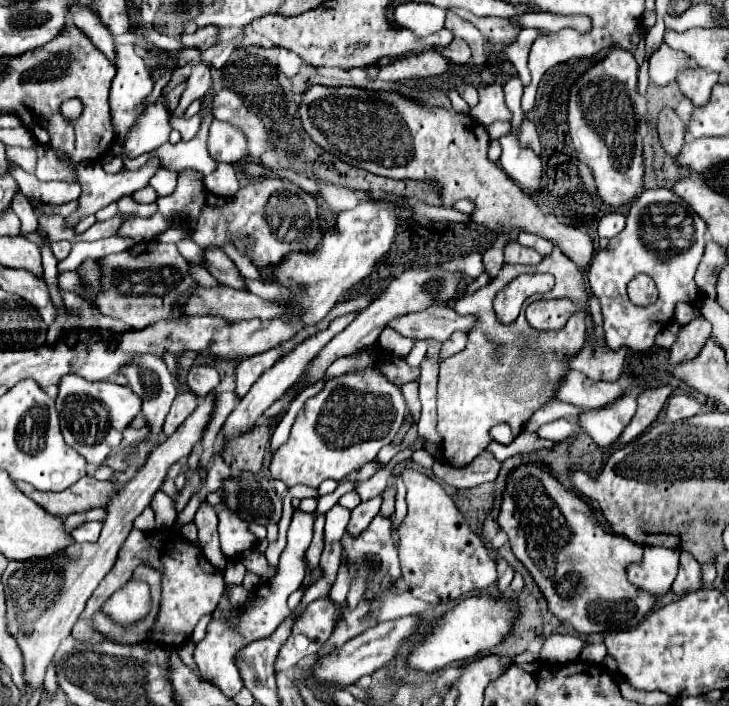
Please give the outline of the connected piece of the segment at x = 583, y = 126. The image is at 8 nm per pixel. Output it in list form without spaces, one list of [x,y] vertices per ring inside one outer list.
[[[613,48],[605,60],[595,62],[587,74],[581,74],[569,88],[569,136],[579,160],[591,168],[599,196],[609,208],[623,208],[645,190],[643,144],[637,126],[639,120],[635,114],[637,72],[639,66],[635,58],[623,48]]]

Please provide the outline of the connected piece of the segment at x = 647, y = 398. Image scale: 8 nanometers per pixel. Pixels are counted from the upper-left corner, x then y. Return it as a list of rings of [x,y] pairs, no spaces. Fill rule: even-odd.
[[[661,386],[657,390],[645,390],[637,398],[637,414],[633,416],[633,420],[629,422],[629,426],[623,430],[623,434],[619,436],[617,444],[625,446],[631,440],[635,440],[639,434],[643,434],[645,428],[651,426],[651,422],[655,422],[655,418],[663,410],[663,406],[665,406],[671,390],[673,390],[671,386]]]

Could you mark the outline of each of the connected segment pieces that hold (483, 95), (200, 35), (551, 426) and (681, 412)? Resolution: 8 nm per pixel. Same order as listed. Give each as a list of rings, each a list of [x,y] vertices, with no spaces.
[[[485,84],[479,88],[479,104],[471,108],[471,116],[489,126],[497,120],[509,120],[509,112],[503,102],[503,86],[501,84]]]
[[[213,26],[199,28],[195,34],[185,34],[181,44],[183,44],[183,48],[199,48],[209,36],[215,36],[215,34],[217,34],[217,28],[213,28]]]
[[[561,418],[561,420],[555,420],[555,422],[549,422],[549,424],[541,426],[541,428],[537,430],[537,436],[543,438],[543,440],[559,442],[559,440],[563,440],[563,438],[567,438],[569,434],[575,434],[575,432],[579,432],[579,426],[577,426],[575,422],[571,422],[571,420]]]
[[[679,394],[679,396],[669,398],[665,416],[669,422],[677,422],[683,418],[691,418],[699,412],[701,412],[701,404],[697,402],[697,398],[693,398],[691,394]]]

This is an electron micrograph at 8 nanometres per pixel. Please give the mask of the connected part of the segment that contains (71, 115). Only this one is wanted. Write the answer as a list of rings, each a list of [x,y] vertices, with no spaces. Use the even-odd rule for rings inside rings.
[[[79,98],[65,100],[65,102],[61,104],[61,108],[59,108],[59,114],[61,114],[61,116],[67,120],[67,122],[77,120],[77,118],[81,116],[81,112],[83,112],[83,102],[81,102]]]

